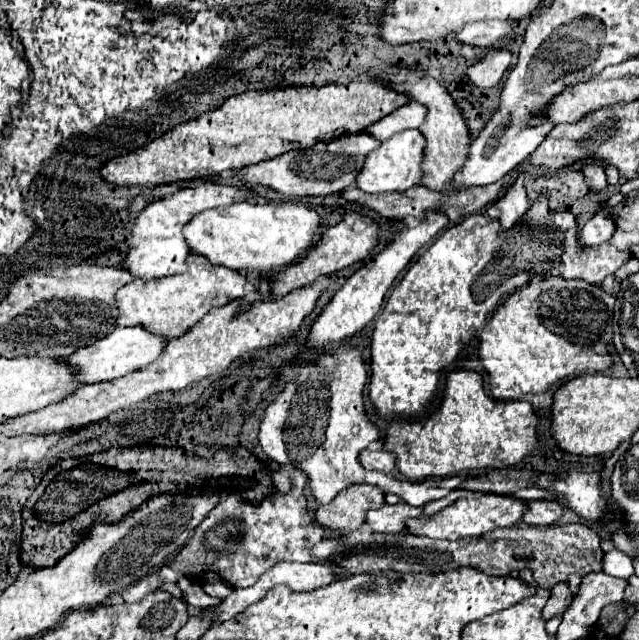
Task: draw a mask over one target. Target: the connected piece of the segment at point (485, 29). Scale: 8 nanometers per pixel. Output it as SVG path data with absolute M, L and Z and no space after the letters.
M470 21L456 33L456 39L474 47L490 47L508 39L510 33L512 27L506 21Z

